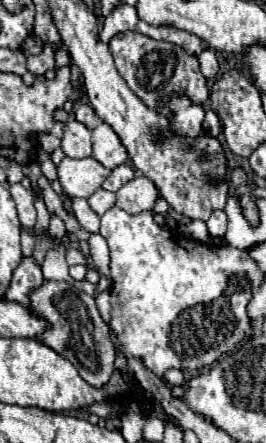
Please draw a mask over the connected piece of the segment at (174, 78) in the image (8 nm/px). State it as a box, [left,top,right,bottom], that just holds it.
[109,31,209,113]

